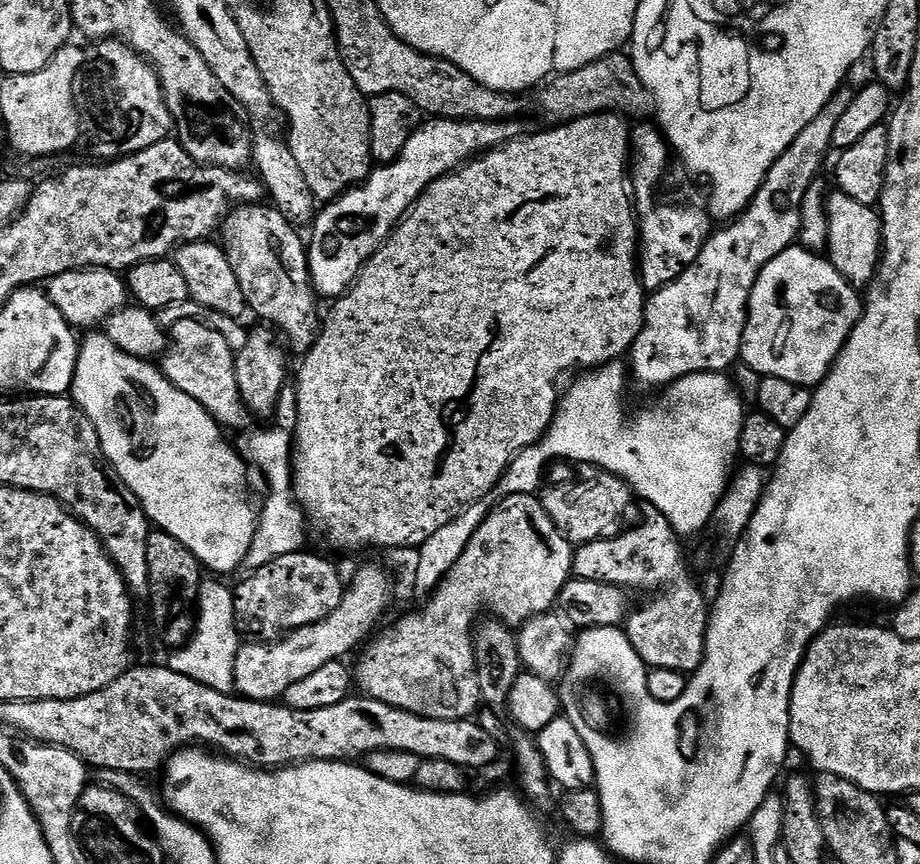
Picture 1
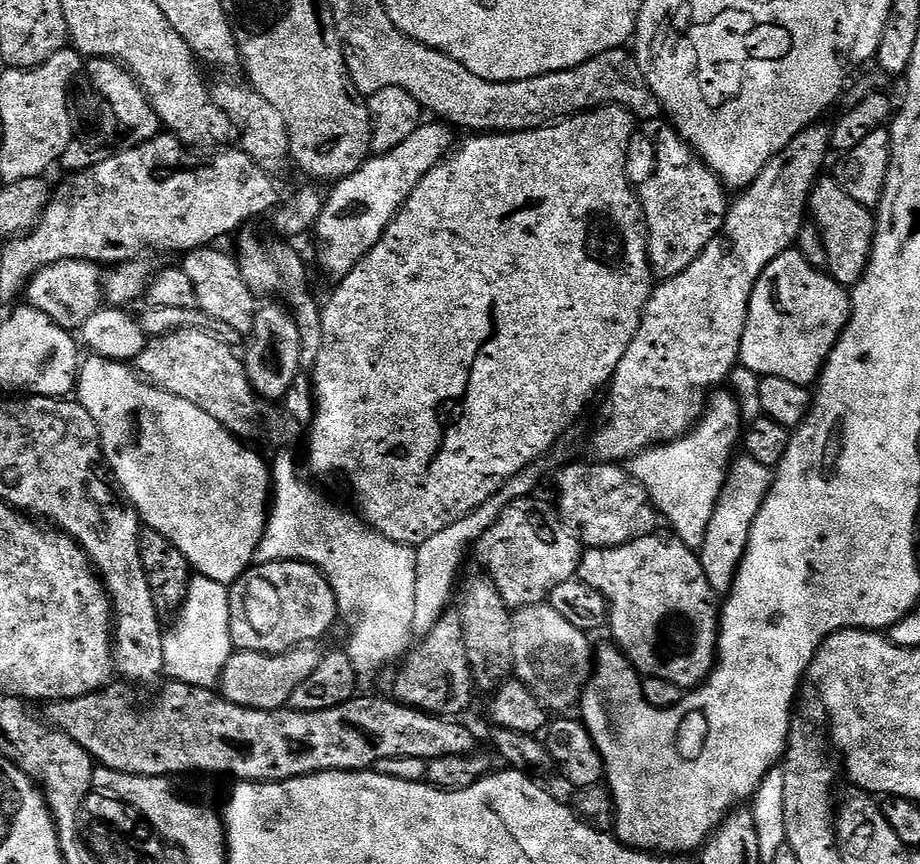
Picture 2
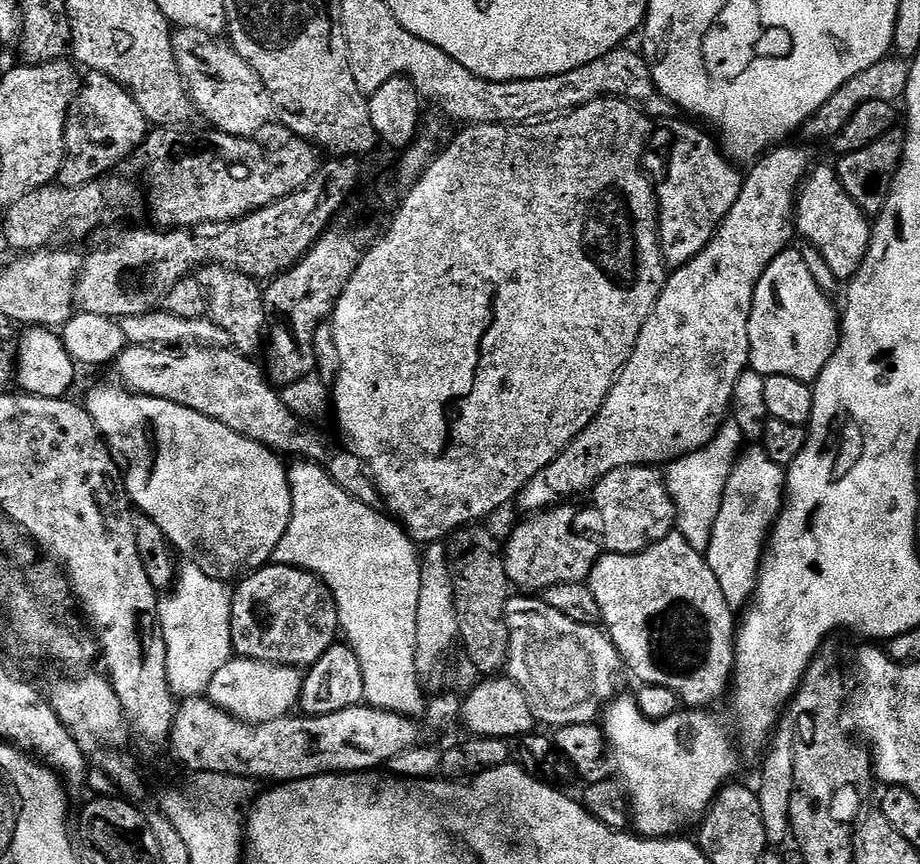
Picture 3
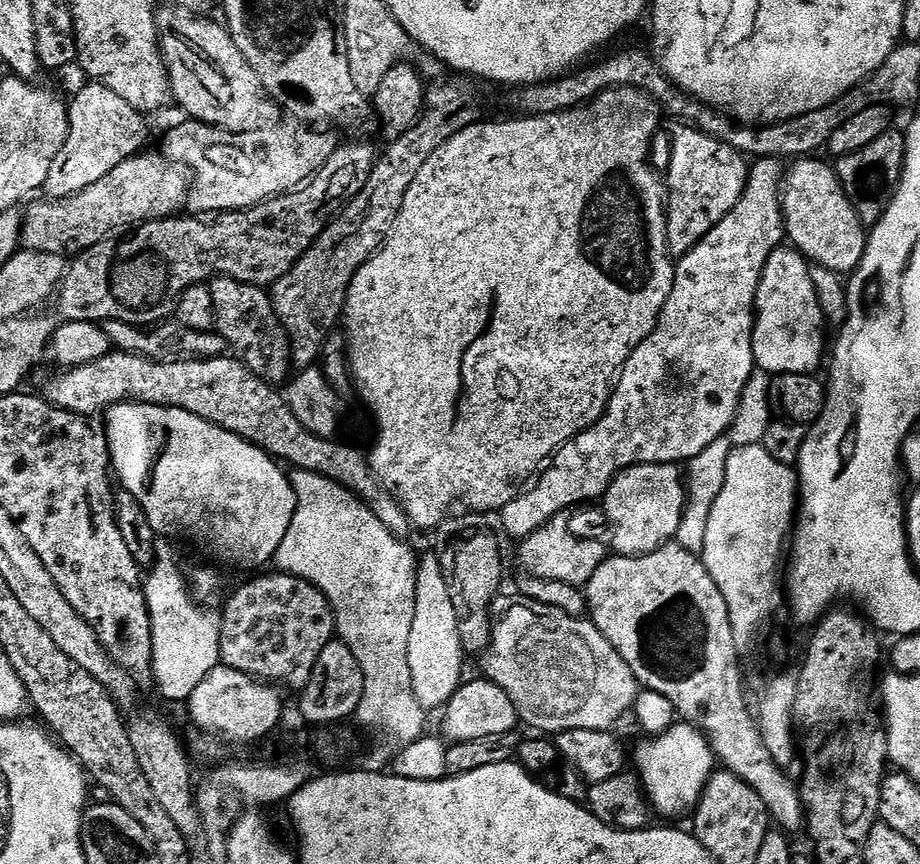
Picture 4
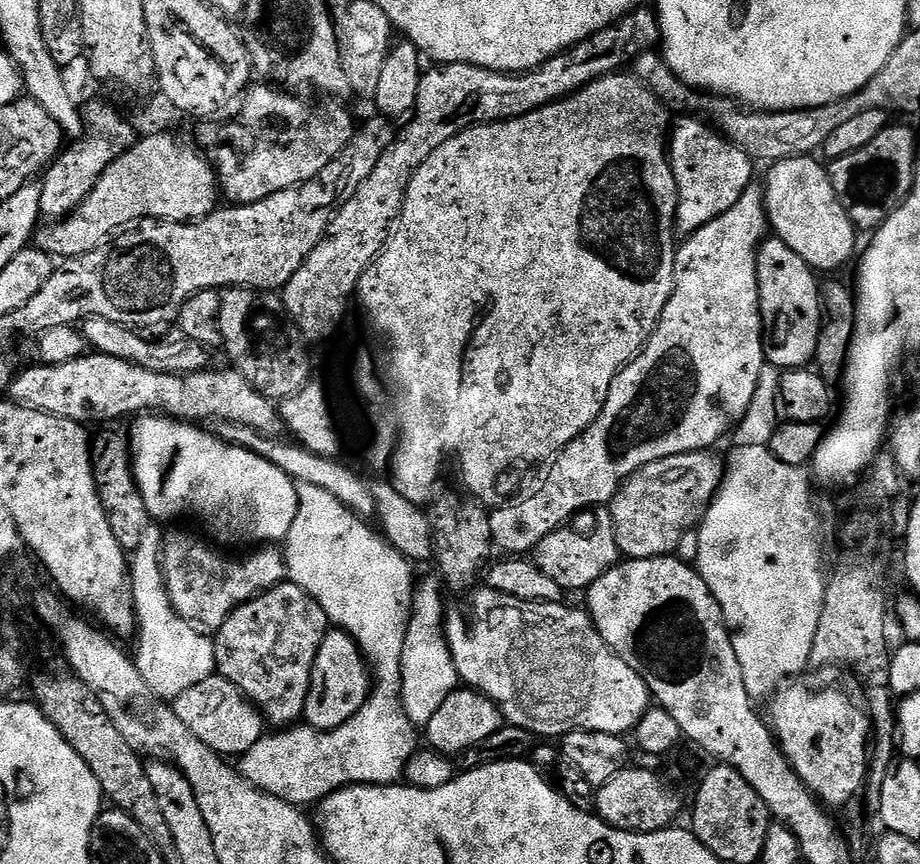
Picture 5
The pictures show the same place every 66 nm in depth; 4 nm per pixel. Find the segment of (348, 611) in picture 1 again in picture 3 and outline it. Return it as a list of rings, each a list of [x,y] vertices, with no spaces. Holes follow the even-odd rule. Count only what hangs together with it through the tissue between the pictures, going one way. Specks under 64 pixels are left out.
[[[233,658],[214,674],[206,696],[225,714],[244,724],[265,724],[289,715],[299,705],[305,673],[299,668],[266,664],[261,660]]]

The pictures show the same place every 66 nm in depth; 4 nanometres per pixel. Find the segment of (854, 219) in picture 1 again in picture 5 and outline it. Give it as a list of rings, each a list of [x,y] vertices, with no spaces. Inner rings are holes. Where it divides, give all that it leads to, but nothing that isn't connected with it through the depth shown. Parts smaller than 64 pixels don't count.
[[[810,155],[775,161],[769,167],[772,169],[768,172],[768,181],[762,184],[764,204],[768,208],[768,223],[775,239],[790,246],[790,250],[817,273],[836,274],[839,268],[851,262],[852,255],[853,260],[857,255],[858,229],[850,214],[846,214],[842,202],[838,202],[827,167],[816,159],[815,155]]]

